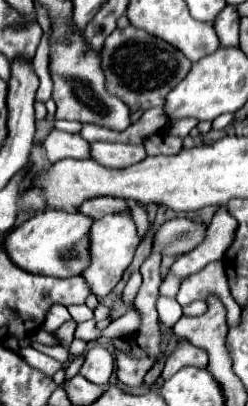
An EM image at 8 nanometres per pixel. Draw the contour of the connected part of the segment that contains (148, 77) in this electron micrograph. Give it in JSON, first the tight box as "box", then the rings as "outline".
{"box":[101,26,191,110],"outline":[[[127,26],[123,30],[115,30],[101,50],[101,66],[107,76],[107,90],[117,94],[131,110],[147,110],[153,106],[165,106],[165,96],[181,78],[185,78],[191,70],[191,62],[175,50],[165,40],[147,34],[135,26]]]}

